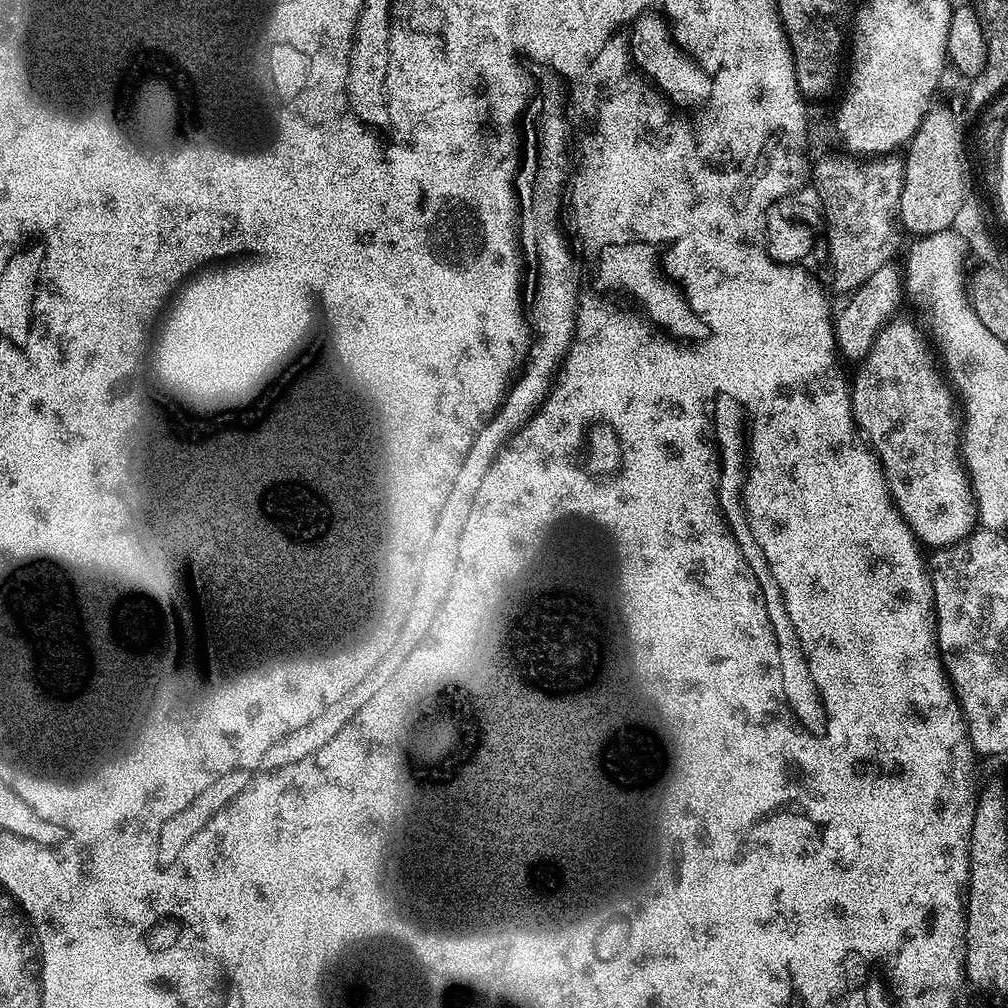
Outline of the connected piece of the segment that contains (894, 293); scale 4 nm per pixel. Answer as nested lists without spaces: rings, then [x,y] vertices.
[[[892,261],[880,266],[870,278],[866,279],[854,292],[849,295],[849,300],[844,308],[837,311],[833,319],[833,328],[835,330],[837,351],[852,362],[862,360],[869,352],[877,332],[897,312],[898,306],[902,302],[903,296],[906,296],[906,276],[897,261]]]

